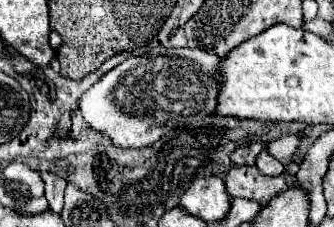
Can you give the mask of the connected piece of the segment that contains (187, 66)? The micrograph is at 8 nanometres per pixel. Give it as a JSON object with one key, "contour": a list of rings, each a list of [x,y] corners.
{"contour":[[[156,47],[148,55],[128,57],[118,67],[108,71],[98,83],[94,83],[78,101],[80,113],[84,121],[98,133],[106,135],[116,147],[122,149],[140,149],[150,147],[156,143],[164,133],[174,127],[190,125],[192,117],[196,115],[210,115],[216,107],[216,91],[220,89],[220,79],[216,79],[216,63],[220,61],[218,55],[204,51],[204,49],[164,49]]]}

